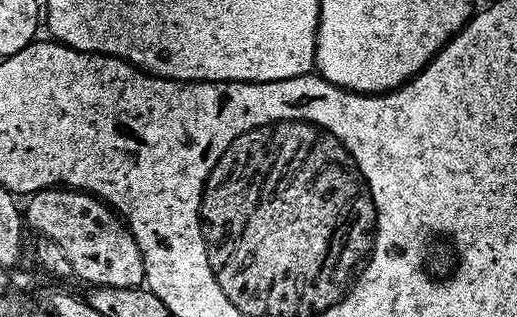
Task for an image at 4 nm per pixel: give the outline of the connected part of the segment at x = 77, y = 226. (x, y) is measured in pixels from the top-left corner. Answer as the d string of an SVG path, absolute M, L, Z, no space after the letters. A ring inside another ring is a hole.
M45 189L31 192L26 209L27 226L33 227L43 238L53 239L62 249L69 268L77 271L86 283L99 287L130 287L139 288L145 282L144 257L140 254L140 247L136 239L128 230L125 220L113 208L109 207L103 199L85 193L79 189Z

